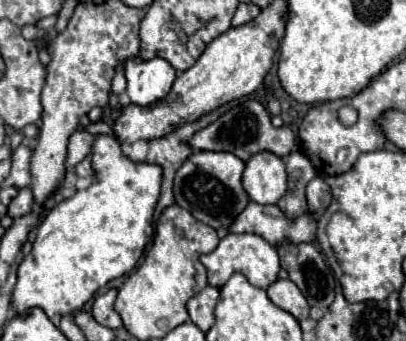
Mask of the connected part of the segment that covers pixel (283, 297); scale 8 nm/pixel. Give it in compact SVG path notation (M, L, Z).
M276 280L266 292L268 292L268 298L276 306L290 312L296 320L306 320L308 318L310 306L304 300L300 288L296 288L296 284L292 284L292 280Z

